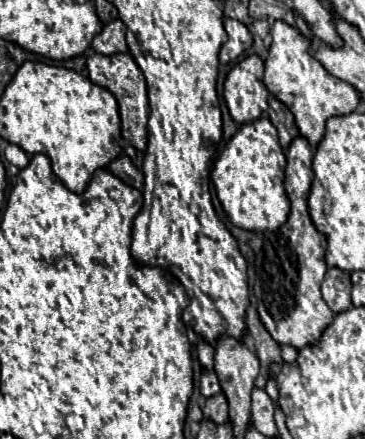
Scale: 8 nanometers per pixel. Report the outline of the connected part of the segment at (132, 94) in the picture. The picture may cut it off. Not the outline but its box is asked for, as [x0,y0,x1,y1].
[87,54,149,150]

